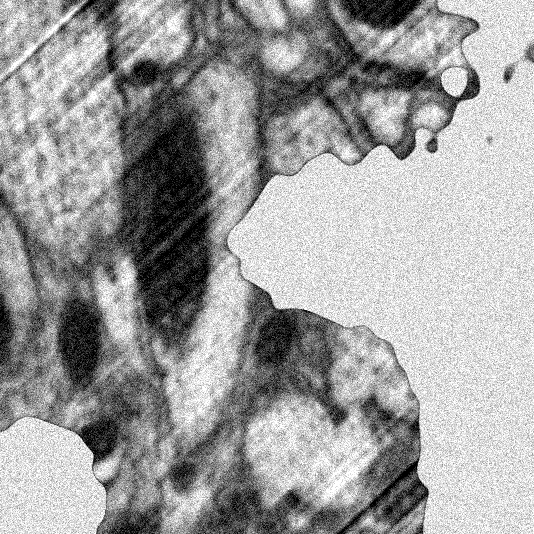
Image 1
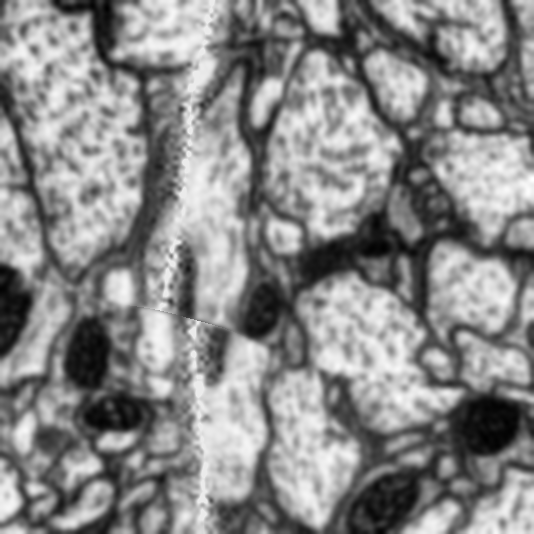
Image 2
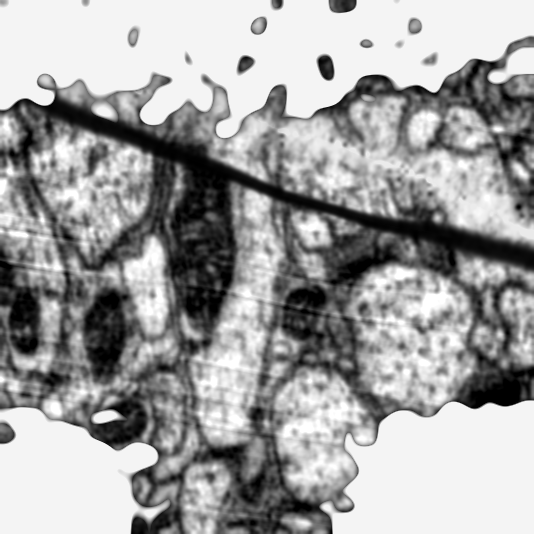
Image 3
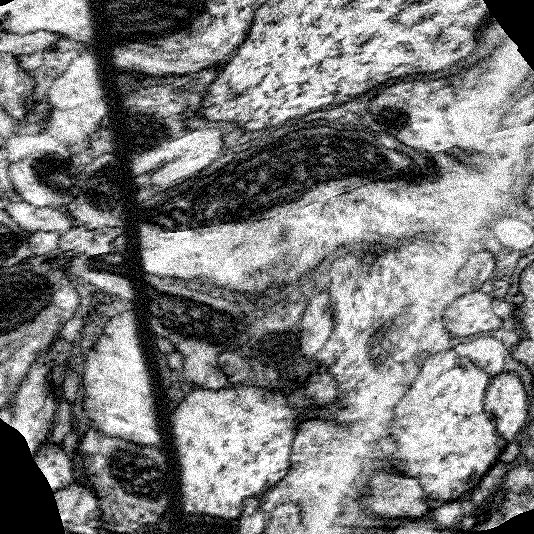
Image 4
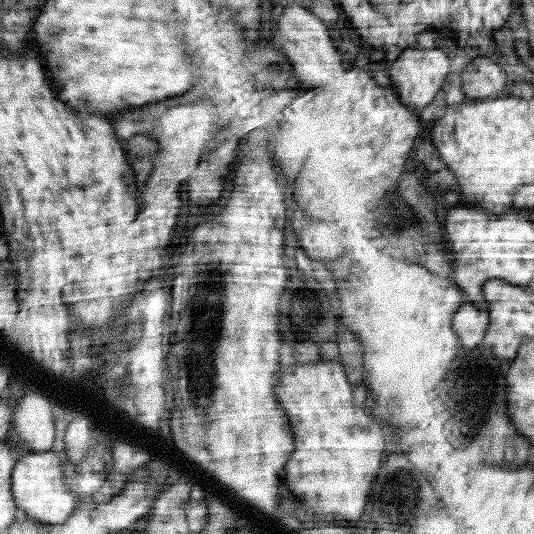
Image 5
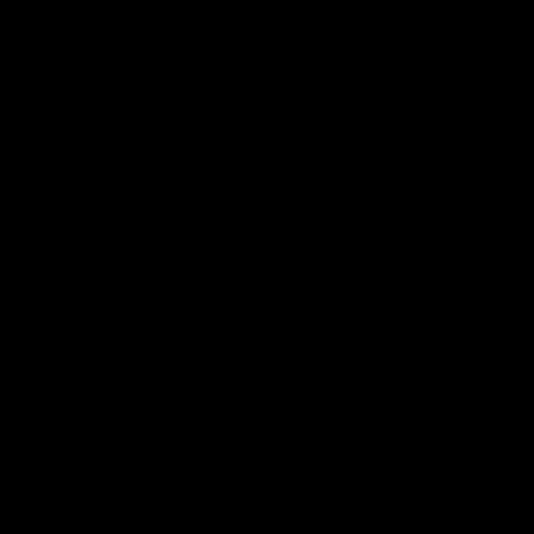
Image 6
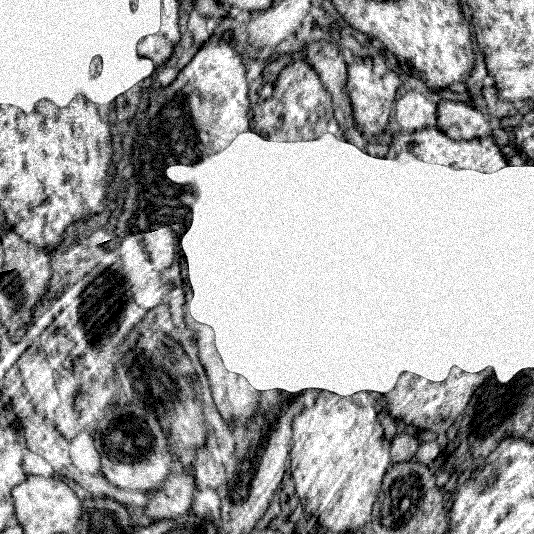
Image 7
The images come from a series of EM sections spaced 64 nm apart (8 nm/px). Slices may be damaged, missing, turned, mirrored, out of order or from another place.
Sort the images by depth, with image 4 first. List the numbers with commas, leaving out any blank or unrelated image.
4, 7, 1, 3, 2, 5

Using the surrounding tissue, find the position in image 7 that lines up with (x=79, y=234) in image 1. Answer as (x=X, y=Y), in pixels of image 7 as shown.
(x=57, y=225)

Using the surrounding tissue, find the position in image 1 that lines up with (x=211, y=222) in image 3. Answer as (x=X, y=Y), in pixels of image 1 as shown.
(x=184, y=246)

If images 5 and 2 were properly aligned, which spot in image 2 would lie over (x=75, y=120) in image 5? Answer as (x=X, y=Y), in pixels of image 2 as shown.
(x=108, y=76)

